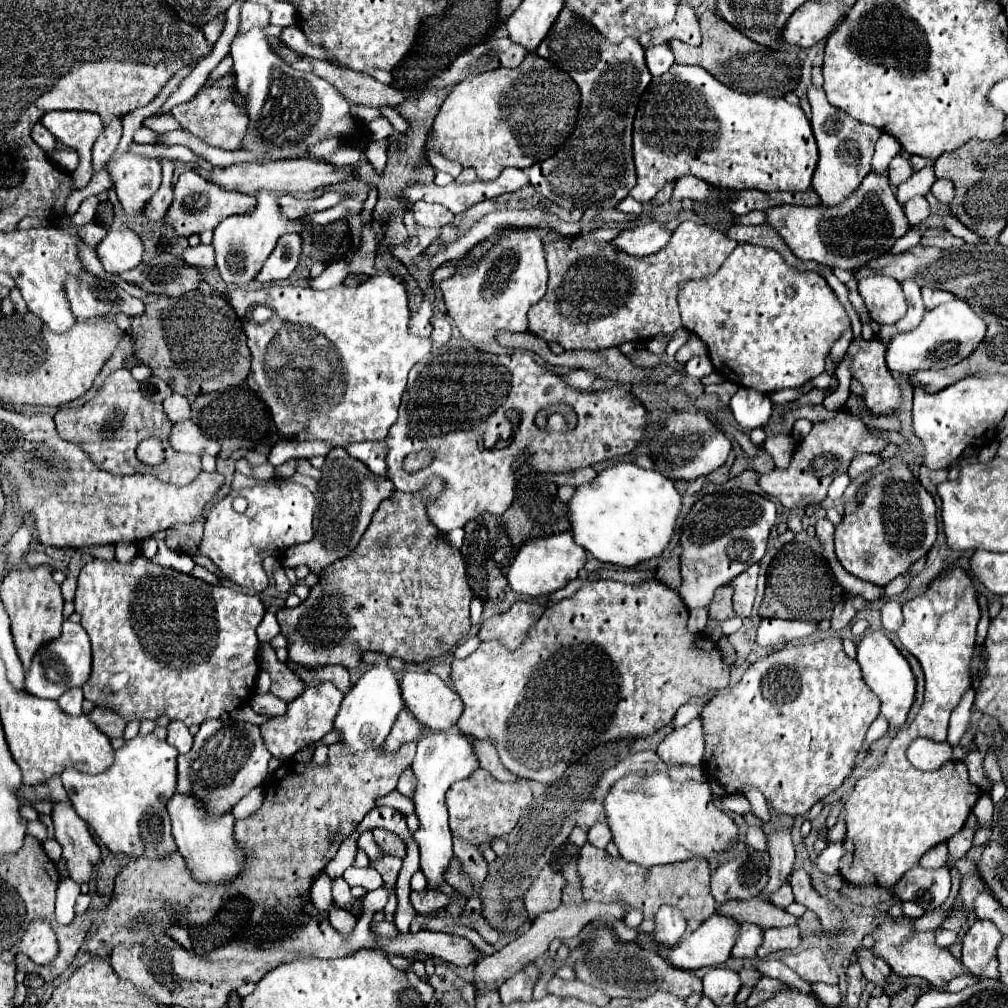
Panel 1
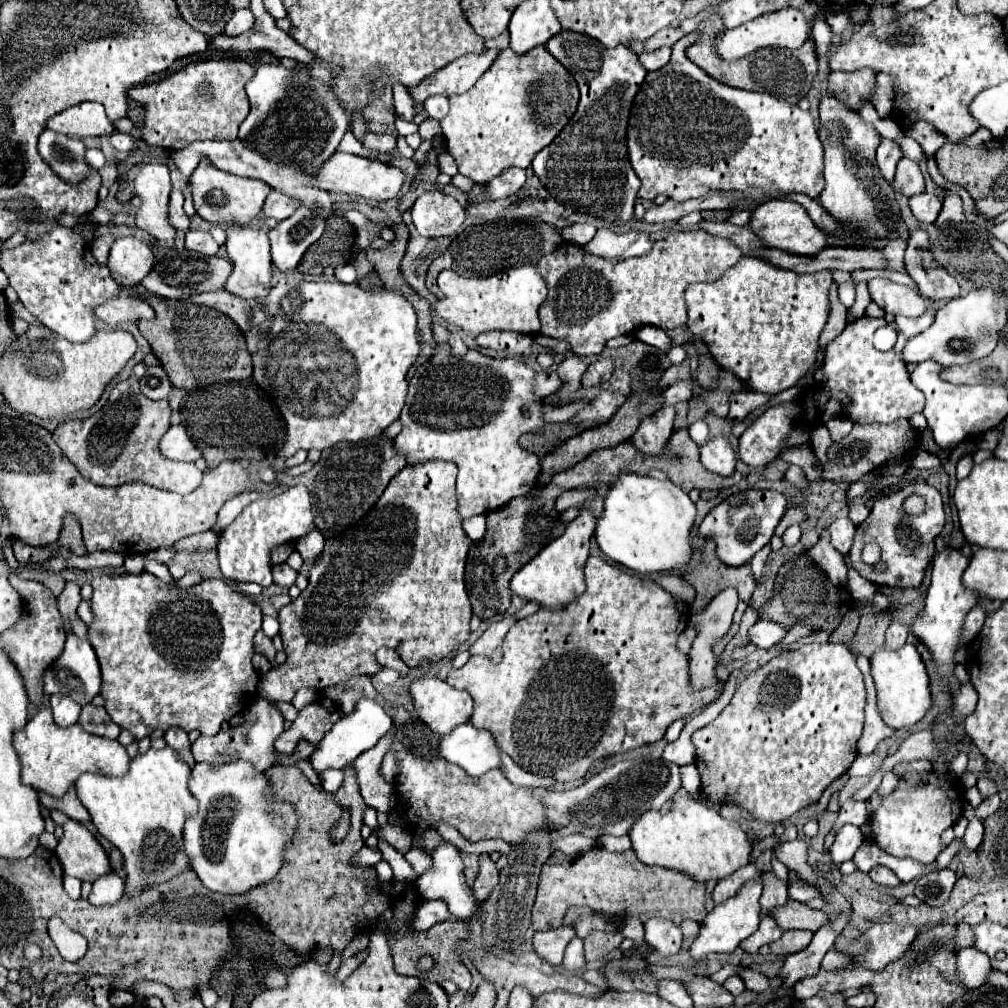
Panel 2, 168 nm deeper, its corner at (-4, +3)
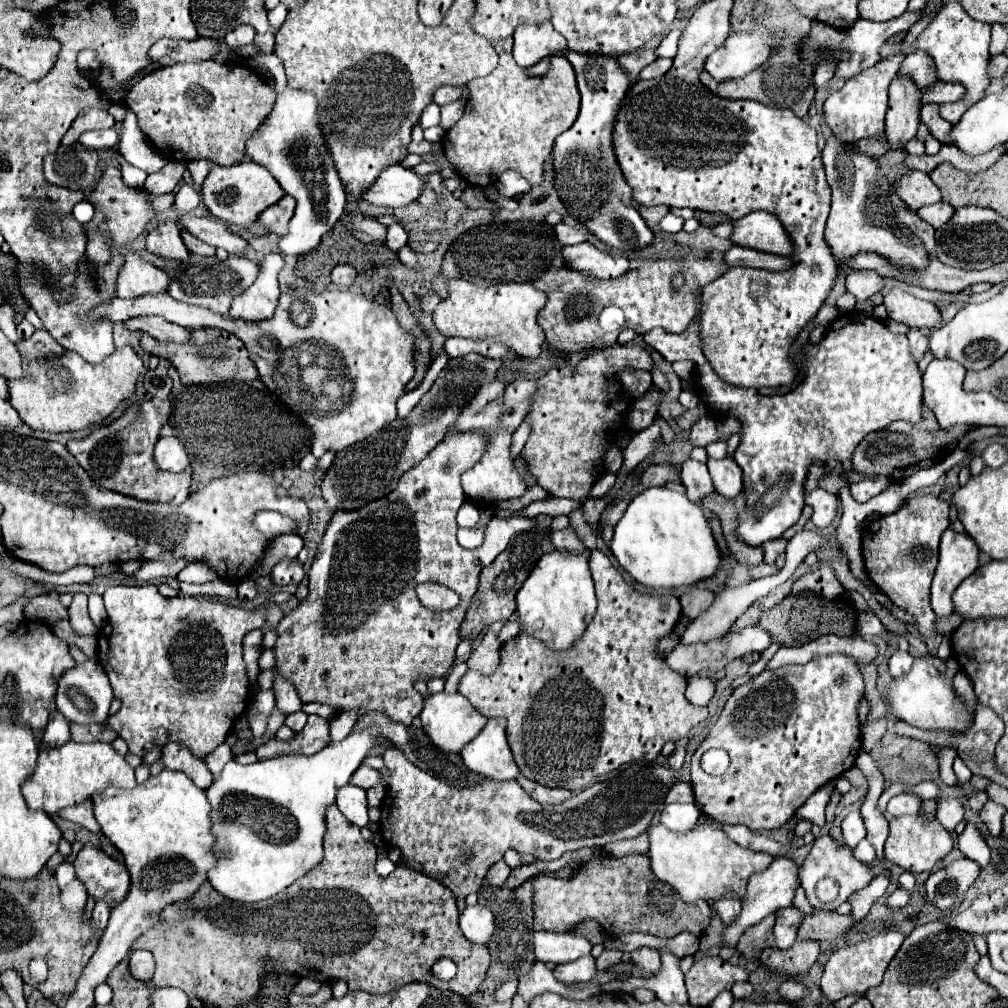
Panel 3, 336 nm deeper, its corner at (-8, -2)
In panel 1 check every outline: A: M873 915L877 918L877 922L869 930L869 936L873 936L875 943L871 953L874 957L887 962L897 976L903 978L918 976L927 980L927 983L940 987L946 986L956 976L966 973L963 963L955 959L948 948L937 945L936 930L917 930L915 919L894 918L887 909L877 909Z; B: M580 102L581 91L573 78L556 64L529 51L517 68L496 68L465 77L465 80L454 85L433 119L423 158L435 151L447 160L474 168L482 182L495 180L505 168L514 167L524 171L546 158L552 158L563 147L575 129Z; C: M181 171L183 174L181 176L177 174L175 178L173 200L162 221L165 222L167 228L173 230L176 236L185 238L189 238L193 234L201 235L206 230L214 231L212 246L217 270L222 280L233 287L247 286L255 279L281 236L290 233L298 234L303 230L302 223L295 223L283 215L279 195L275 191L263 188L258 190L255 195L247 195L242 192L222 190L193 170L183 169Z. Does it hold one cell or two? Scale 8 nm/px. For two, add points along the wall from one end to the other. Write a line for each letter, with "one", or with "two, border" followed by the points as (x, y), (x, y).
A: one
B: one
C: two, border (254, 195), (251, 210), (226, 216), (214, 230)

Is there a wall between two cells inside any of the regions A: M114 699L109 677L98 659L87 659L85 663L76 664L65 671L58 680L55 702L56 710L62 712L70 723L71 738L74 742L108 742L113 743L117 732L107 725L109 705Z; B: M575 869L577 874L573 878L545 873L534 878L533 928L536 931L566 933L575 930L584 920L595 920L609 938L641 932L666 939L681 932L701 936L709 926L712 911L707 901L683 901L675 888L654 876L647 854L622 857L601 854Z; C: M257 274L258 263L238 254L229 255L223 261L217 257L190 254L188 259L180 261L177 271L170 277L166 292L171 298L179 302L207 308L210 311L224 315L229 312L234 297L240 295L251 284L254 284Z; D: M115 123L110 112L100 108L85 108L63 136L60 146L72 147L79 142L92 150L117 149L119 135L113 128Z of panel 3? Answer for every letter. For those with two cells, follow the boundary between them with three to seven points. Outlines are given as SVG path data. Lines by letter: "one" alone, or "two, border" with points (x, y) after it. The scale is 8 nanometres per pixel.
A: two, border (105, 721), (84, 724), (70, 723)
B: one
C: one
D: two, border (112, 127), (85, 131), (78, 138), (79, 141)

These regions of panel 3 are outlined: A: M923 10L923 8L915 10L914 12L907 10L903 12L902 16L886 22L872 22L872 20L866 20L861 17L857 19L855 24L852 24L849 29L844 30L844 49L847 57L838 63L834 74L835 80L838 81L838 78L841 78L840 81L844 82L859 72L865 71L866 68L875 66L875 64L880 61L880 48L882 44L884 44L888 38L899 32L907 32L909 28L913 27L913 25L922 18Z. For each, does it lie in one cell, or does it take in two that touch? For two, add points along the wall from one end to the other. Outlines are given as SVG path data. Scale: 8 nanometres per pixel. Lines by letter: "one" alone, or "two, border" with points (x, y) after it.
A: one

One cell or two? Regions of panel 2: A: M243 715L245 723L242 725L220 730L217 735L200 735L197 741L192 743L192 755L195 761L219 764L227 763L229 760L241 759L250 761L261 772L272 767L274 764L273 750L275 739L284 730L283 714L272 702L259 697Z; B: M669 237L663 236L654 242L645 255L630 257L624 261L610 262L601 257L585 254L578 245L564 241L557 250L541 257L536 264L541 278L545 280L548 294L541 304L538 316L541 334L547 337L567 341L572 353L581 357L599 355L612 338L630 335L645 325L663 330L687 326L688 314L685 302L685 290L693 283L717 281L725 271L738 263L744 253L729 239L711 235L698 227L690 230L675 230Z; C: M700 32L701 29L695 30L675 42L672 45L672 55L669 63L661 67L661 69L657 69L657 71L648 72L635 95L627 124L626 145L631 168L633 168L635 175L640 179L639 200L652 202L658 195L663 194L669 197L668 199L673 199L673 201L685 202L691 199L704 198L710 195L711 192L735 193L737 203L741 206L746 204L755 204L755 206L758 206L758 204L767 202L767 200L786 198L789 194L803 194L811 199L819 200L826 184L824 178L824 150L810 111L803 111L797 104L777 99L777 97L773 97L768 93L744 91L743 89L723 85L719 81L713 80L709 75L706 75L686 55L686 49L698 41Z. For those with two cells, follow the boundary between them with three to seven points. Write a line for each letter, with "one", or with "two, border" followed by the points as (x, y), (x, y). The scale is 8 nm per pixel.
A: one
B: one
C: one

